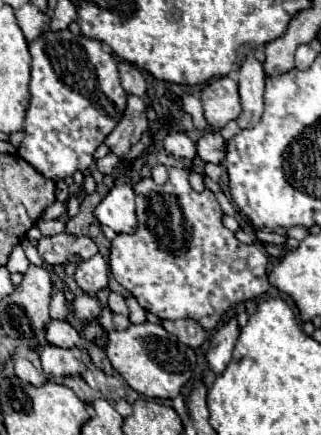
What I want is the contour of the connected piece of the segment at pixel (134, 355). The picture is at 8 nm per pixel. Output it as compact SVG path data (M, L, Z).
M149 321L129 325L125 331L109 331L105 353L113 369L125 379L127 385L151 399L175 399L181 393L183 385L191 381L197 365L195 351L191 347L183 345L161 325Z

